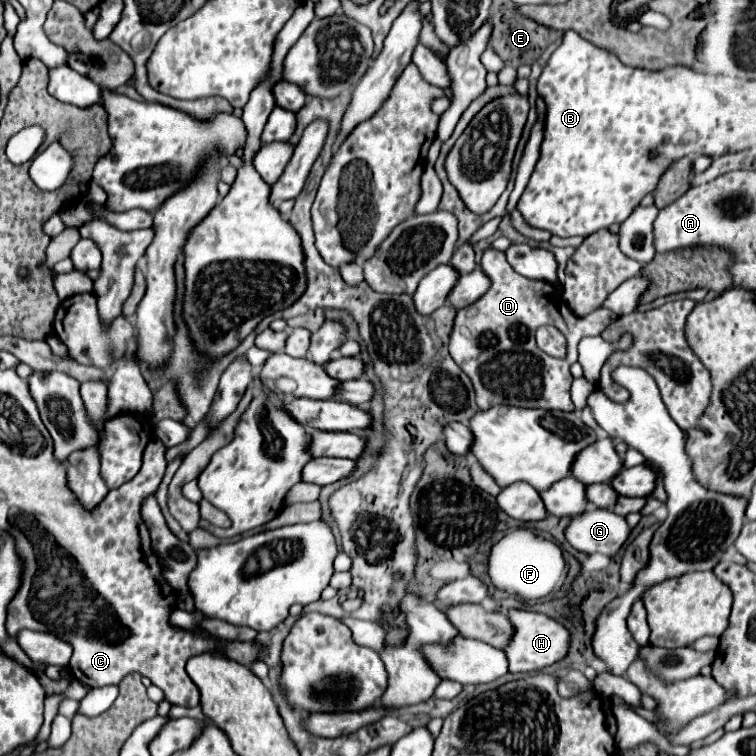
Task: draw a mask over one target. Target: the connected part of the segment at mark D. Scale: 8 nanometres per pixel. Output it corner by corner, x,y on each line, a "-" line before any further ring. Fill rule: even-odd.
488,248
482,256
480,268
488,274
492,286
480,300
458,310
450,336
450,356
472,378
478,408
486,410
496,404
508,404
572,412
574,402
570,398
570,386
574,378
570,366
578,360
576,346
584,336
598,336
618,318
618,314
608,308
598,308
592,314
578,318
568,310
562,292
556,286
528,280
518,272
512,272
512,266
500,250
-
544,324
556,326
566,336
568,356
564,360
552,358
536,346
534,334

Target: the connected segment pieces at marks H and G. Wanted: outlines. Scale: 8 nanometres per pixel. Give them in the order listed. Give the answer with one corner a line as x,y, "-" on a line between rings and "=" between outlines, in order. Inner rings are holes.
510,610
508,612
512,624
514,624
514,636
508,648
504,650
510,662
510,672
536,672
546,666
552,666
566,658
570,650
570,630
556,622
554,618
538,612
528,612
528,610
=
596,508
586,510
580,518
572,518
566,528
566,538
580,552
616,556
630,538
630,532
632,528
626,524
624,516

